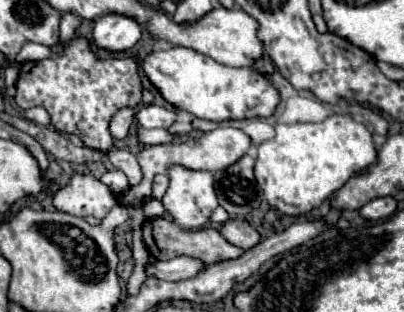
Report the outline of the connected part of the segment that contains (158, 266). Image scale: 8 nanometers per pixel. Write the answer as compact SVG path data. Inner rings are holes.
M174 257L170 261L146 263L146 275L158 277L164 281L182 281L198 275L198 271L202 269L204 269L204 263L198 263L198 259L190 259L190 257Z

